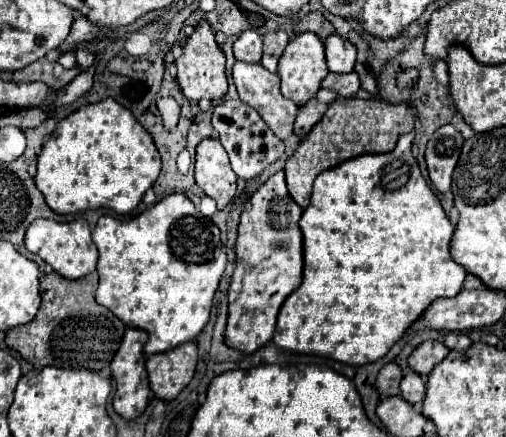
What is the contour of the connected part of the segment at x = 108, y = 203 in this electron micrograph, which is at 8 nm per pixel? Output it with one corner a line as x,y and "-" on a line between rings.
104,99
92,105
84,105
72,115
68,115
60,125
56,125
48,143
42,147
38,155
38,171
36,171
36,187
46,197
48,207
54,213
68,215
86,209
110,207
120,215
130,213
142,201
146,189
154,185
160,173
160,153
152,141
152,137
144,131
144,127
132,117
128,109
124,109
114,99

